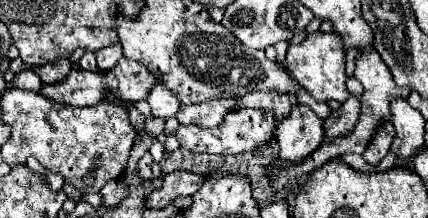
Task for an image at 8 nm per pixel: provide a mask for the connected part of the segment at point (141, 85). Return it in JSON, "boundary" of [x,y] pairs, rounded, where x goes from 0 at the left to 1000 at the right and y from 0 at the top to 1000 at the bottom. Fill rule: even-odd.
{"boundary":[[[283,266],[273,284],[273,303],[250,321],[250,330],[241,330],[241,321],[227,321],[227,330],[213,330],[213,321],[166,321],[166,339],[152,367],[143,367],[133,385],[100,385],[96,431],[119,450],[119,459],[161,477],[161,486],[222,486],[236,459],[245,459],[250,431],[264,431],[283,468],[339,459],[348,413],[362,385],[367,385],[362,349],[334,294],[325,294],[315,275],[301,275],[301,266]]]}

